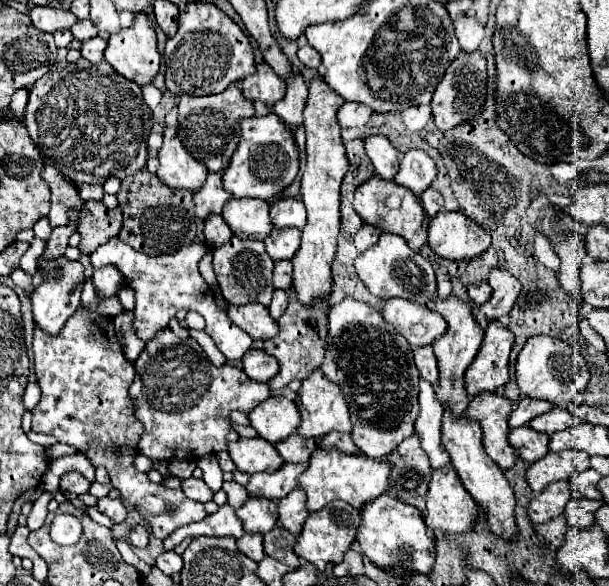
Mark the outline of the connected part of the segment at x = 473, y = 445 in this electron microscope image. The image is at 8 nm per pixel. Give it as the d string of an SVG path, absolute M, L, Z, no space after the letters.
M449 412L443 414L443 444L447 452L451 454L451 464L465 486L465 490L471 494L471 498L481 506L481 510L487 514L487 526L495 536L501 536L503 540L511 542L517 534L515 524L515 496L513 490L499 466L485 454L481 444L481 428L475 420L465 420L463 416L453 418Z

